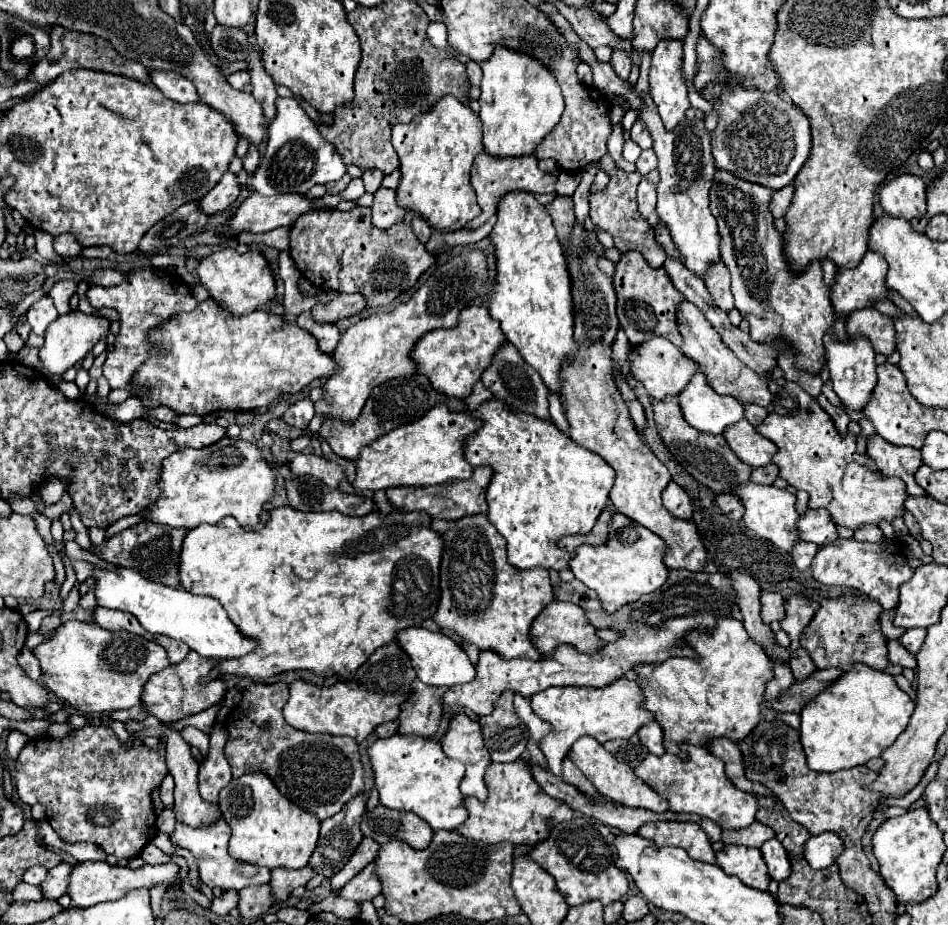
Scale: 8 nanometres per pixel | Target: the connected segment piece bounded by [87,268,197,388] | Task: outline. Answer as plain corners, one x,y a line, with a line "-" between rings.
141,268
127,276
125,282
117,286
89,286
87,300
95,310
113,308
119,312
119,332
115,336
115,350
107,352
107,360
103,364
103,376
109,380
111,388
127,388
131,386
133,372
147,360
147,330
167,320
171,314
195,310
197,300
191,296
189,286
169,270
159,268

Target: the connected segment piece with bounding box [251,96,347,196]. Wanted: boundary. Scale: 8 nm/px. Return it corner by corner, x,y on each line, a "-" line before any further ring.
277,98
275,102
277,114
275,120
267,126
267,144
265,152
259,160
259,168
251,178
251,186
255,192
263,196
275,194
303,194
315,184
327,184
331,180
339,180
347,166
339,160
339,154
331,150
331,144
319,134
317,126
303,112
299,102
291,98

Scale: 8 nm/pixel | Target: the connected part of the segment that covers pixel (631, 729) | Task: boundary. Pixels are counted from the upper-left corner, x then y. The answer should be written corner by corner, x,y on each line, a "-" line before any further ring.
619,678
611,682
605,688
577,688
577,686
553,686
543,692
537,692
531,696
531,708
533,712
545,720
551,722
551,732
539,740
539,748
547,758
549,770
555,776
563,774
561,762
571,748
575,740
589,734
599,744
611,740
611,738
631,738
641,724
647,724
653,720
653,714
641,706
643,694
635,680

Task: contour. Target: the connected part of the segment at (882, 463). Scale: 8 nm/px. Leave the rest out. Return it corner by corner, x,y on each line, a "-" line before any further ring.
869,436
867,454
875,460
875,466
885,476
897,476
905,482
905,492
909,496
925,496
925,490
915,482
913,474
921,466
919,450
905,446
891,446
879,436

